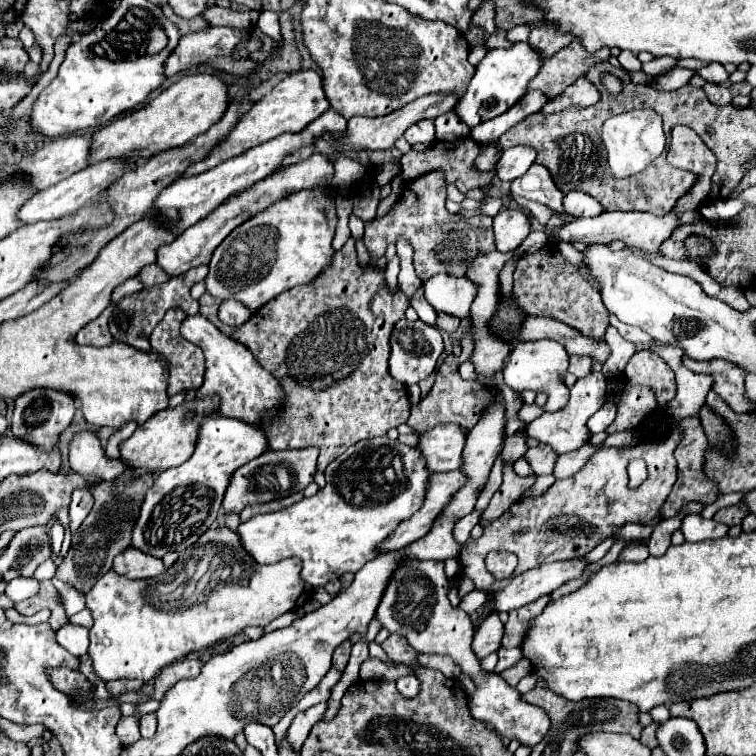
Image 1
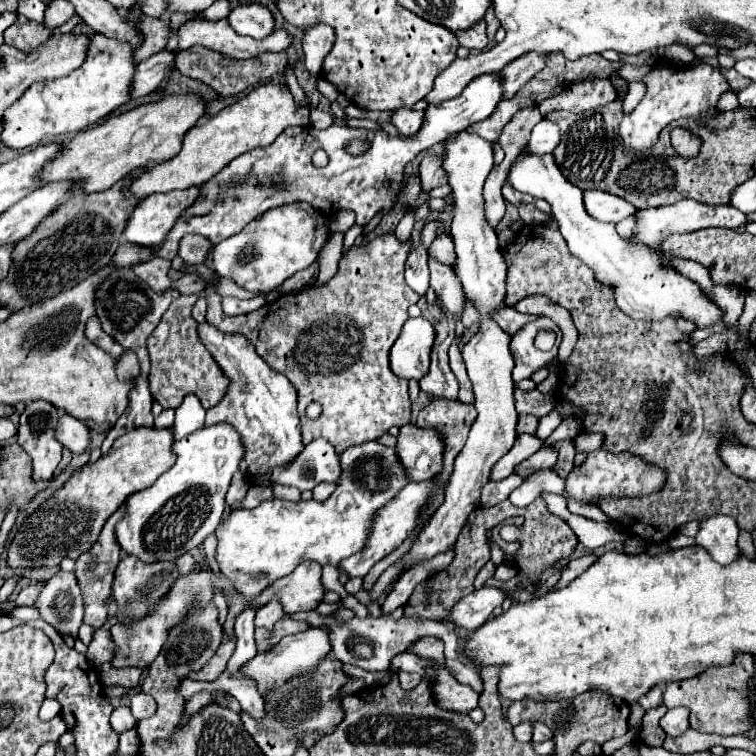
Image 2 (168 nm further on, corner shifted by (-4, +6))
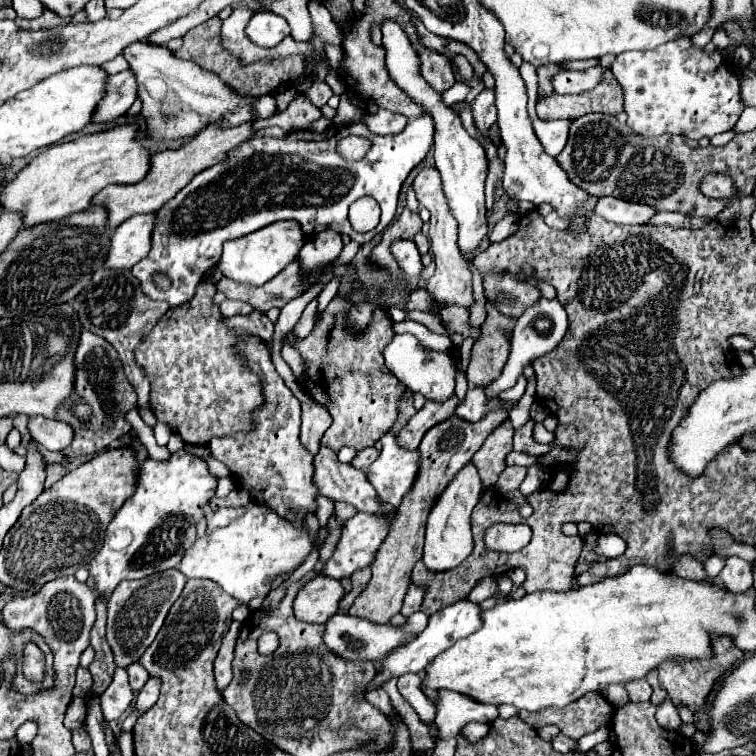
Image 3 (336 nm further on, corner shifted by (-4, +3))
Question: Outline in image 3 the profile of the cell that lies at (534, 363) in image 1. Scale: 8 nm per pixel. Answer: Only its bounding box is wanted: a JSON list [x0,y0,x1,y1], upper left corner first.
[487,298,567,396]

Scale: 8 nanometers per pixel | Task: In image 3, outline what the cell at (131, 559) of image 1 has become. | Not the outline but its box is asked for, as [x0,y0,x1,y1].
[107,568,187,666]

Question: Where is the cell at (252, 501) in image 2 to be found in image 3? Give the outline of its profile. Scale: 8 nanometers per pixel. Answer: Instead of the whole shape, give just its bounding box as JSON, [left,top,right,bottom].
[211,490,251,510]

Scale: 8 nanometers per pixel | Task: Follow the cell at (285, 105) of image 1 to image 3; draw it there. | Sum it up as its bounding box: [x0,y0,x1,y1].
[95,122,255,228]

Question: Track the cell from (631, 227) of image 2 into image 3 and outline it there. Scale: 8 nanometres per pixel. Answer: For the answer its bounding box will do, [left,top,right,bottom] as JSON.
[650,212,711,228]

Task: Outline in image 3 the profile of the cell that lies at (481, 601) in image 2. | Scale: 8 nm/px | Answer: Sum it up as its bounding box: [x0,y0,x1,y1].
[367,600,483,688]

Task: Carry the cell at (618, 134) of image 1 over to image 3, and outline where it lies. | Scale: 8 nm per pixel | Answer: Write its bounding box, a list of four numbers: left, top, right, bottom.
[611,38,745,140]

